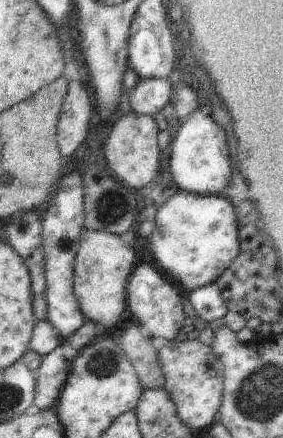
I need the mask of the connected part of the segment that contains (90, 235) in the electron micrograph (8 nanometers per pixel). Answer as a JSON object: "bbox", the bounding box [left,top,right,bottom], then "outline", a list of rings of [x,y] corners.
{"bbox":[72,230,136,331],"outline":[[[83,230],[78,254],[75,258],[72,288],[74,298],[76,298],[76,302],[78,302],[78,306],[84,314],[84,320],[104,326],[105,331],[113,329],[112,326],[116,326],[117,322],[120,321],[120,314],[127,310],[126,286],[133,269],[136,267],[134,260],[136,260],[136,252],[130,246],[126,246],[117,234],[103,230]]]}

